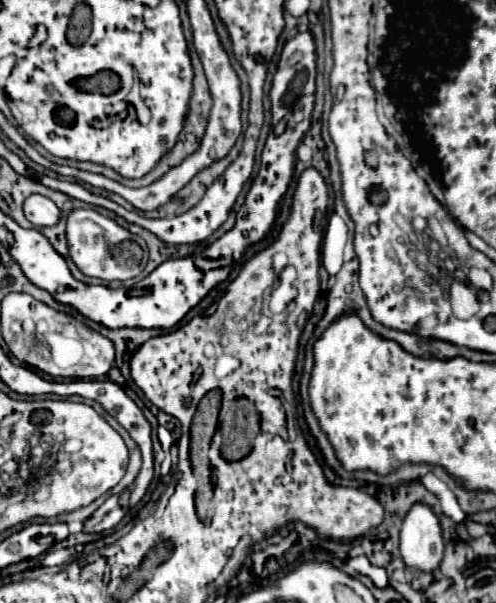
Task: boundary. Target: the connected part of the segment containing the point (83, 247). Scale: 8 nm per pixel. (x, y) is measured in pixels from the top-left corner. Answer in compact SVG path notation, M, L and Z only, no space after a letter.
M74 210L68 216L66 238L70 258L86 274L102 280L128 280L138 276L148 262L146 242L96 210Z

